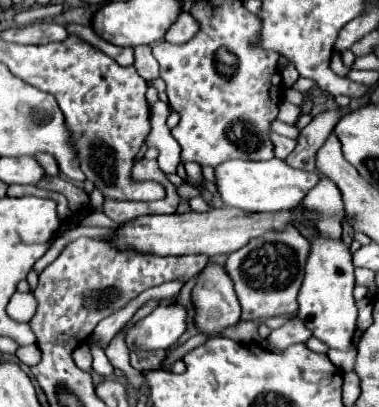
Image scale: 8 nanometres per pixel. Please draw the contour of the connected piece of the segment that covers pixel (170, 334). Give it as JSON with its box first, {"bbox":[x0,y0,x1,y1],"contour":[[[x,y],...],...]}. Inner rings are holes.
{"bbox":[126,302,188,350],"contour":[[[180,302],[172,306],[160,304],[154,312],[150,312],[146,318],[142,318],[128,330],[126,342],[132,350],[170,348],[184,334],[186,318],[188,312]]]}

